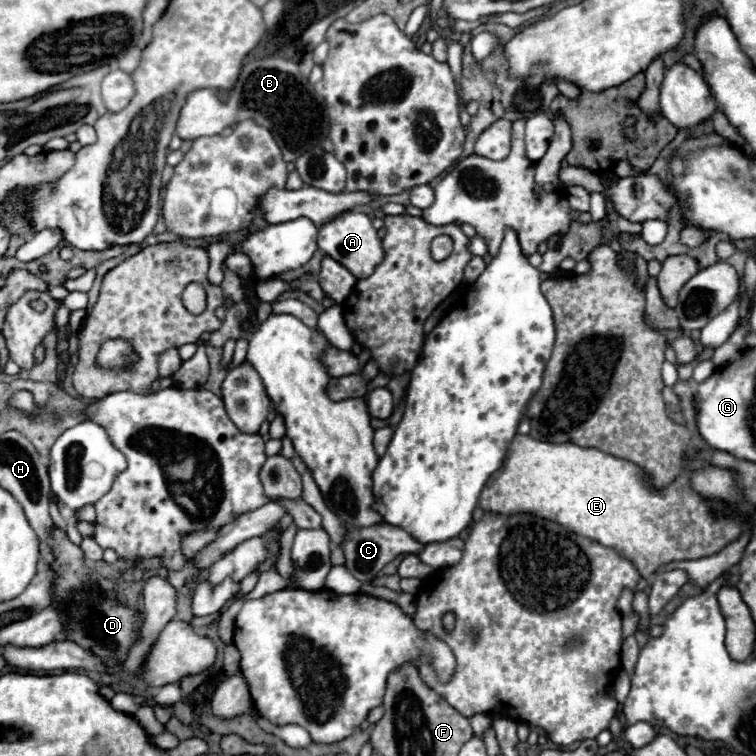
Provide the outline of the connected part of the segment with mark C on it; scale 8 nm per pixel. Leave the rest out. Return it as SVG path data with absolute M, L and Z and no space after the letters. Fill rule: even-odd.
M376 524L370 528L362 528L362 530L354 530L348 528L348 538L342 544L344 554L346 554L346 568L360 580L360 582L372 582L378 572L390 562L394 560L398 554L418 554L424 544L416 542L416 538L412 538L406 530L392 526L392 524Z

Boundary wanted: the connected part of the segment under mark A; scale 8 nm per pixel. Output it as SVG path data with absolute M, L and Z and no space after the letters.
M348 210L348 214L340 214L336 222L328 222L328 226L320 226L318 248L324 254L330 254L330 258L340 262L344 268L348 268L358 280L370 276L376 264L380 264L384 258L382 242L372 226L372 220L364 212L356 212L356 210Z

